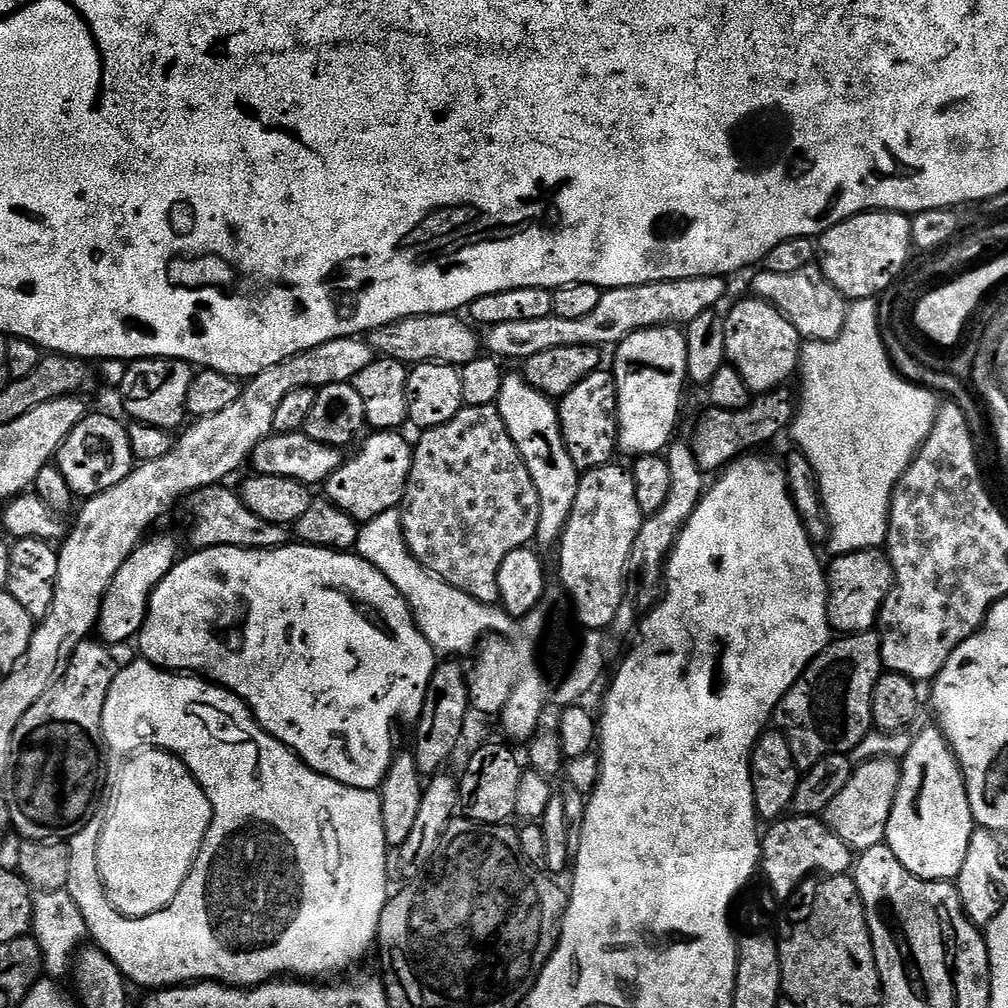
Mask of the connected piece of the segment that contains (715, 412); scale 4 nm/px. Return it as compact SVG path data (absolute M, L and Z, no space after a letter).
M768 394L757 402L749 403L743 410L713 407L696 424L696 433L690 437L692 453L700 471L705 474L719 473L727 469L741 454L748 454L751 448L775 438L779 432L787 433L794 419L794 400L788 396Z

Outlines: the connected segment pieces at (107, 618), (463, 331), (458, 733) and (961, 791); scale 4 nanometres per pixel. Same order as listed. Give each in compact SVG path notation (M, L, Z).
M154 536L140 543L130 554L130 558L122 562L122 570L118 570L107 594L100 602L98 636L105 645L117 646L116 644L126 643L131 636L132 639L139 637L140 627L148 616L152 591L162 582L162 578L166 578L166 574L170 574L177 560L181 559L180 544L174 537Z
M456 314L439 316L411 316L395 320L384 328L378 328L370 336L373 353L389 360L397 360L405 366L418 364L451 364L463 366L475 360L482 352L482 340L476 337L477 329L467 319L459 320Z
M448 658L437 663L434 674L430 678L430 686L426 690L424 709L420 715L416 728L416 748L414 755L416 765L421 777L431 778L441 771L440 768L456 752L460 739L464 736L464 723L470 717L468 703L468 673L467 667L463 668L461 661Z
M939 727L928 728L919 737L913 739L910 750L904 756L900 769L900 785L894 798L894 806L888 819L886 843L894 850L894 858L923 880L955 881L962 870L962 862L966 862L966 850L970 846L970 838L974 831L974 821L970 810L970 798L966 790L964 775L956 755L952 752L948 739Z

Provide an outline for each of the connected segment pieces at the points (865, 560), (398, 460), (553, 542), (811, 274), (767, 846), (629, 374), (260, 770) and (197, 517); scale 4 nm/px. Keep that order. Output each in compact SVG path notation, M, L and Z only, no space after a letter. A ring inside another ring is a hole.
M880 550L845 552L835 557L836 561L826 568L828 577L828 623L833 633L856 636L877 627L880 611L896 582L892 562Z
M379 430L371 433L372 437L360 448L360 453L353 460L348 459L341 463L340 469L326 481L327 499L338 505L346 514L350 514L357 522L367 522L381 516L384 512L393 511L403 501L404 492L408 489L408 479L412 469L413 445L399 431L381 432Z
M508 374L502 382L502 390L494 407L500 413L502 422L518 454L524 459L524 465L530 470L530 478L538 490L540 517L534 537L535 543L540 543L541 549L555 549L560 543L561 536L564 535L564 528L574 510L581 477L581 473L570 458L568 447L564 445L557 405L549 397L534 390L534 386L530 386L523 375Z
M816 266L798 270L798 274L774 274L761 270L752 280L751 295L757 300L773 304L808 342L837 340L848 321L849 301Z
M792 814L775 821L769 828L772 829L765 831L762 836L762 876L764 872L765 878L768 879L767 891L775 895L777 901L790 899L799 890L800 883L815 872L824 872L820 874L825 877L843 876L853 867L853 849L849 848L846 842L842 842L842 838L838 838L838 834L834 834L834 830L830 830L821 817Z
M679 327L644 328L630 334L615 345L616 368L616 415L620 422L618 448L621 453L639 458L663 453L673 443L672 431L676 428L676 419L680 416L680 395L688 380L688 338Z
M136 658L133 664L128 664L125 668L123 665L117 671L114 682L106 694L106 706L102 710L102 734L108 752L113 748L120 748L117 757L127 758L132 755L128 748L136 748L136 684L140 684L140 712L144 712L144 704L148 704L148 708L156 708L156 712L148 712L148 716L140 716L140 740L158 740L159 744L175 742L182 746L176 748L176 752L184 752L184 760L188 760L192 777L204 787L204 793L208 795L208 801L212 807L212 824L208 827L208 833L204 836L204 844L200 847L200 852L188 871L186 882L182 882L176 897L161 912L141 917L124 916L109 900L108 892L105 890L97 868L97 842L100 841L102 826L88 825L78 835L72 837L69 845L70 878L67 879L66 890L40 892L32 901L34 914L32 915L31 935L40 943L40 949L44 955L44 972L52 978L61 978L60 976L66 975L67 972L69 975L74 964L74 957L81 945L85 943L83 942L84 935L88 930L94 938L93 943L115 962L127 981L137 982L140 986L150 986L149 988L156 990L184 986L189 982L223 982L228 986L255 986L271 981L273 978L283 977L285 974L292 978L320 978L312 976L328 976L331 972L340 972L343 968L358 963L371 948L373 951L377 943L376 931L380 925L382 910L390 899L390 891L388 892L390 849L386 842L386 830L382 826L382 802L379 791L351 788L334 778L323 776L321 772L314 771L285 744L281 744L279 740L268 735L264 727L256 721L251 708L227 688L222 688L219 684L213 684L195 674L169 672L143 658ZM168 720L176 720L175 738L168 736ZM256 816L260 816L260 836L256 836L256 832L248 828L248 823L256 820Z
M213 486L193 492L187 501L192 511L192 548L217 548L218 546L234 546L235 548L282 548L289 543L290 532L287 527L268 522L258 514L246 510L239 495L227 486Z

